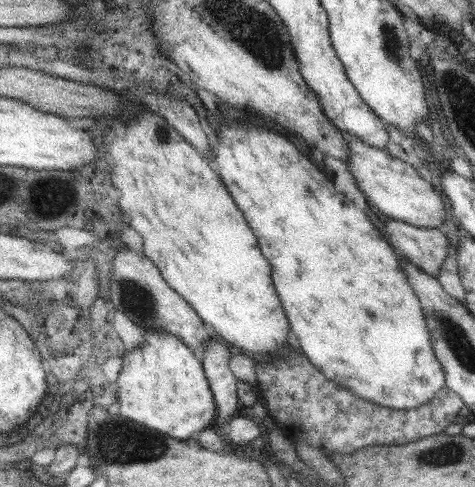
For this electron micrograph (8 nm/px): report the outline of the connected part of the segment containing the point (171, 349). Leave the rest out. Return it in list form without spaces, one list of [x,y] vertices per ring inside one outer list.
[[[144,330],[145,343],[125,354],[125,368],[118,377],[119,413],[138,424],[172,437],[188,441],[205,428],[212,427],[216,418],[216,404],[203,362],[179,338],[165,330]]]

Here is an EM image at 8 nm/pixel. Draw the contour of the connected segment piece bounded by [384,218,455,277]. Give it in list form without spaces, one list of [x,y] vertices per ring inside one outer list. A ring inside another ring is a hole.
[[[392,218],[384,224],[385,236],[395,250],[430,276],[438,276],[448,255],[455,252],[443,229],[412,226]]]

